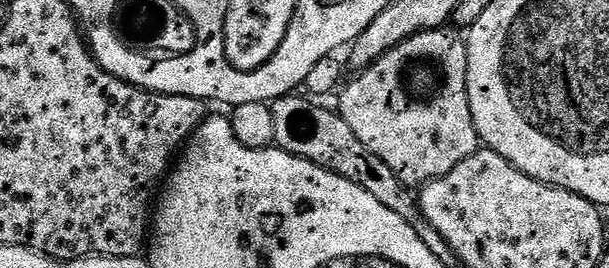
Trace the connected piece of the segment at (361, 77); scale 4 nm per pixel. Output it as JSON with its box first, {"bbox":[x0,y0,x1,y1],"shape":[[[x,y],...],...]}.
{"bbox":[338,28,481,188],"shape":[[[440,28],[409,36],[374,64],[358,71],[338,95],[338,114],[408,188],[422,188],[453,172],[461,160],[481,149],[469,112],[467,44],[454,32]]]}

